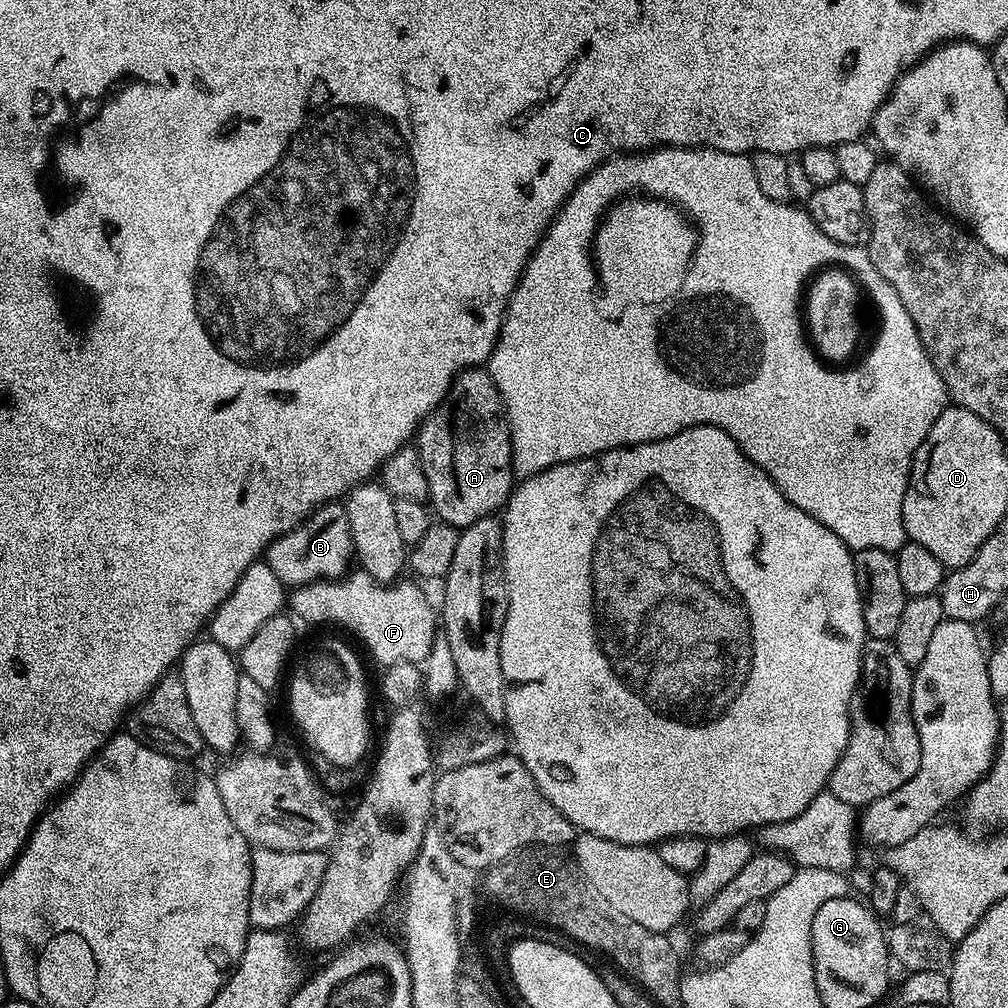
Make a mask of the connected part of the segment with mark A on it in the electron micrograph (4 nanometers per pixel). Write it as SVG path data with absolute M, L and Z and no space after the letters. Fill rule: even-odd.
M483 367L467 368L457 375L444 401L424 417L414 447L422 458L422 470L426 470L431 511L443 523L453 524L455 528L463 530L482 518L499 513L508 503L514 487L508 417L504 415L504 403L496 383Z

